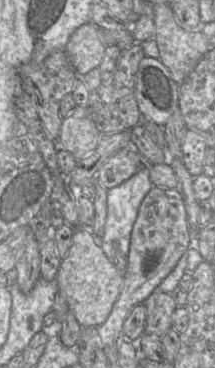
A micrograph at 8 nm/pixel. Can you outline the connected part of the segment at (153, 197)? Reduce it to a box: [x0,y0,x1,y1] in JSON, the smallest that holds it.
[81,186,191,349]

